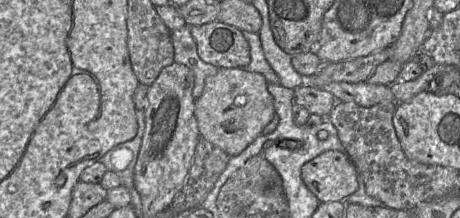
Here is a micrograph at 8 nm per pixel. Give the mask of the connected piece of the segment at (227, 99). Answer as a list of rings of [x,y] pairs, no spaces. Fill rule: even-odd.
[[[219,68],[218,72],[205,81],[203,93],[195,102],[195,117],[200,138],[219,147],[230,156],[243,152],[275,116],[274,99],[268,91],[268,82],[260,73],[249,72],[244,68]]]

